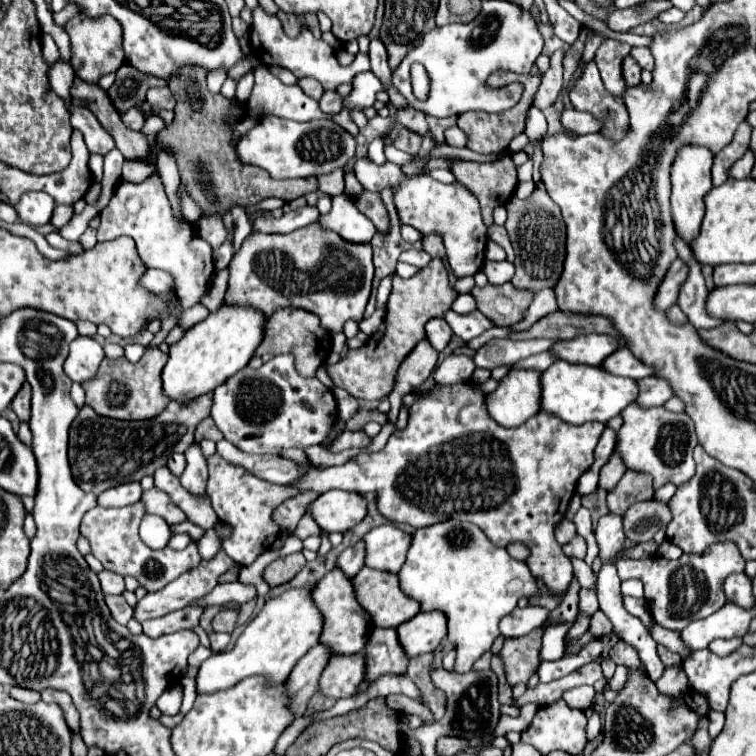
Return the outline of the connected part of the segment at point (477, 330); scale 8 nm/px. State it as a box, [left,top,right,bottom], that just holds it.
[444,311,494,343]

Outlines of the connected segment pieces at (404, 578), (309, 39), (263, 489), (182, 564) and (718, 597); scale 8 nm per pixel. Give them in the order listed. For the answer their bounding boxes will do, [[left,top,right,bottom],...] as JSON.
[[398,521,538,673],[250,5,370,91],[206,453,298,567],[80,501,200,591],[620,543,744,631]]

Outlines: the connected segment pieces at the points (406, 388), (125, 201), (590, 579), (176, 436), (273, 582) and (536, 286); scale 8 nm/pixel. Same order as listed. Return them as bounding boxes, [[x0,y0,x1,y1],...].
[[388,339,438,423],[98,175,214,309],[572,559,598,589],[68,393,212,495],[262,553,306,587],[504,183,566,293]]

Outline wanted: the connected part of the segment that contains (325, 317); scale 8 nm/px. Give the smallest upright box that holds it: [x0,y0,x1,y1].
[224,223,372,333]

